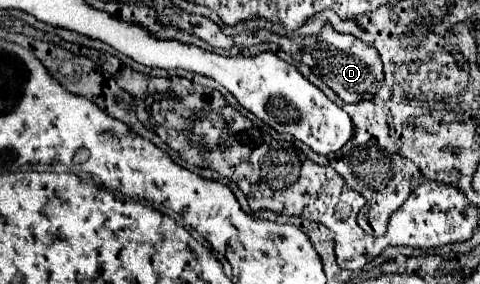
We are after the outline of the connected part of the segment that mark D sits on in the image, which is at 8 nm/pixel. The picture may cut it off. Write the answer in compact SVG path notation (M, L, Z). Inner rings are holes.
M327 25L319 35L319 41L315 37L313 39L303 37L297 43L299 43L297 51L305 51L301 53L301 61L307 63L311 71L315 71L315 75L319 75L321 81L325 81L345 103L371 101L375 93L381 89L385 79L383 63L379 59L379 53L371 45L363 43L361 39L353 35L337 33L331 25Z

